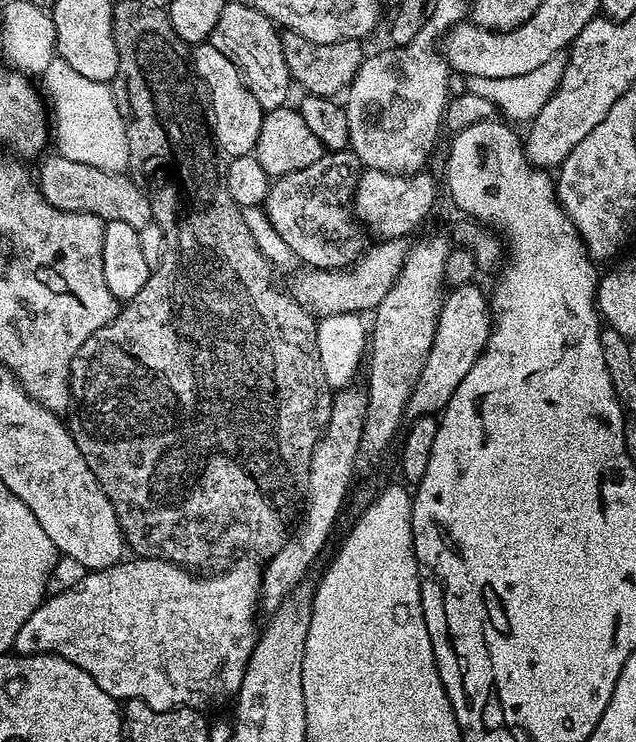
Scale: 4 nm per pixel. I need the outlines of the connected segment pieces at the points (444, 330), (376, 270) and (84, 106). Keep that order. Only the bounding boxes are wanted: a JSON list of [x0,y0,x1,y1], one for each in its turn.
[[408,283,494,417],[290,235,409,318],[42,59,128,172]]

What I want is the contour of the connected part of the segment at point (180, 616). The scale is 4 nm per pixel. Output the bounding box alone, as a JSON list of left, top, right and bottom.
[15,558,262,712]

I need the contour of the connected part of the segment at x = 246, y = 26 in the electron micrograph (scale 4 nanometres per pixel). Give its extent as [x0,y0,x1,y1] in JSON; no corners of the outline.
[210,2,294,110]

